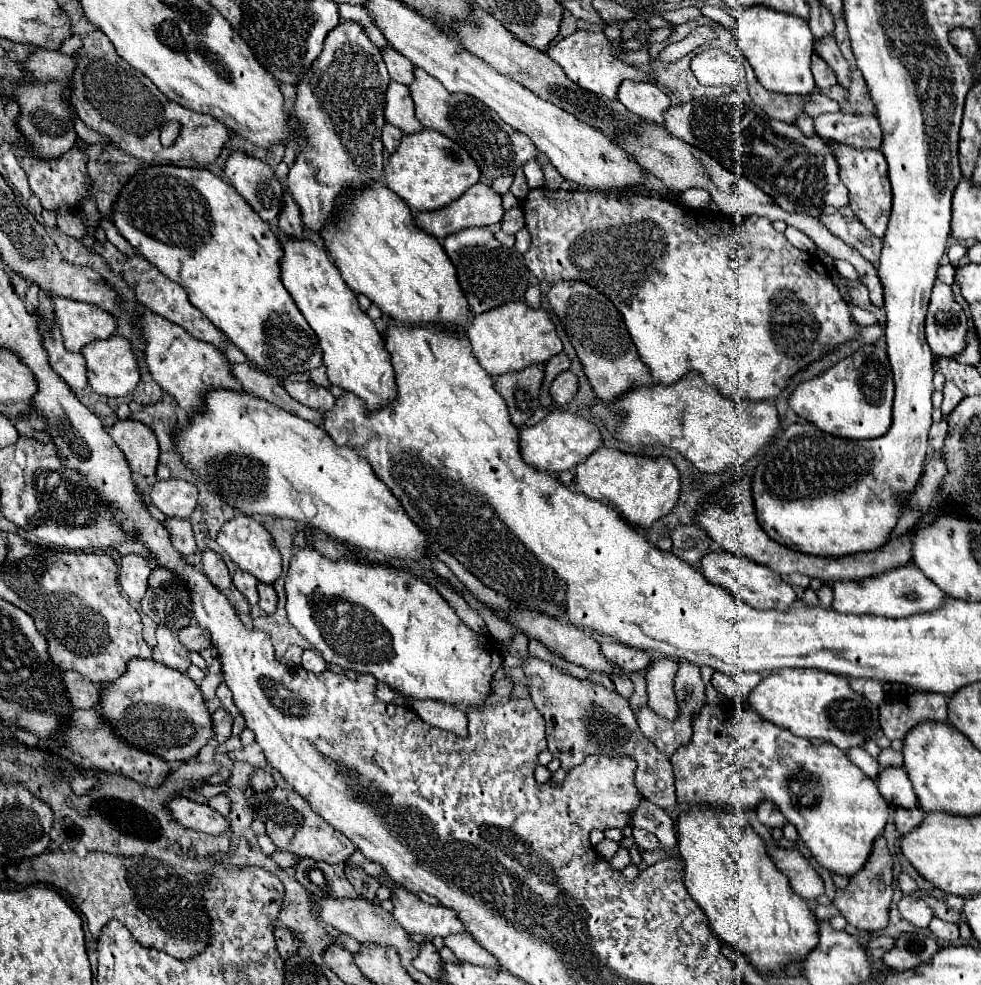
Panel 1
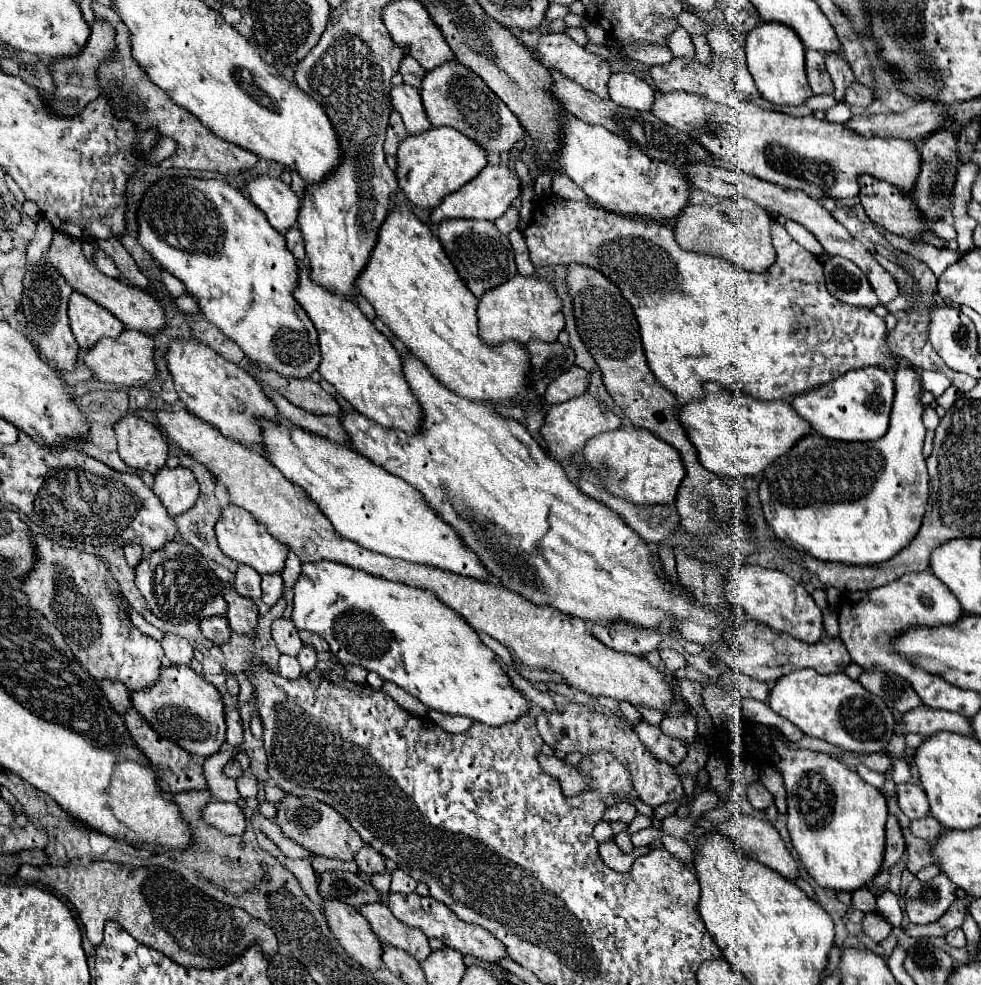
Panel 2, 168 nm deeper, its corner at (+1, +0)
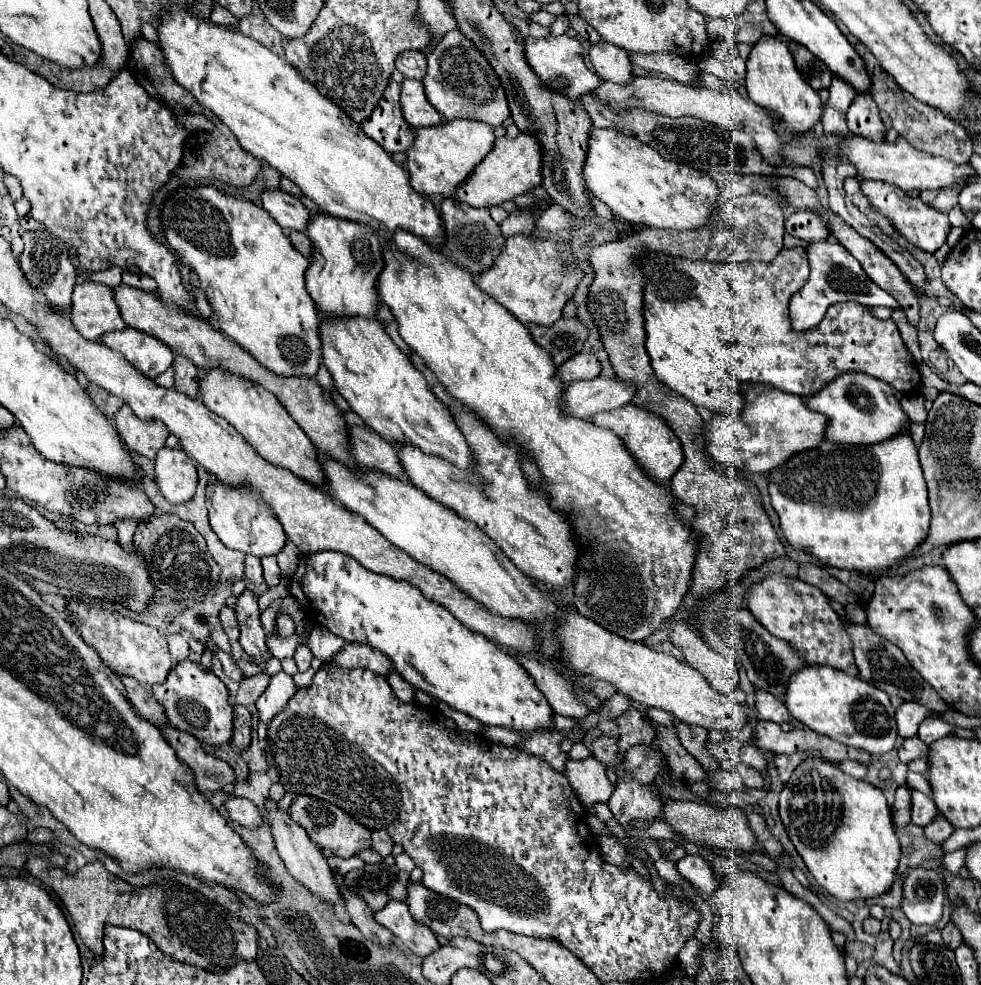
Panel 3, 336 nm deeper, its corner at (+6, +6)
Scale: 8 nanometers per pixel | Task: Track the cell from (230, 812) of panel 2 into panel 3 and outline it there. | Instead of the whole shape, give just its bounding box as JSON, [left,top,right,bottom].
[226,797,264,829]

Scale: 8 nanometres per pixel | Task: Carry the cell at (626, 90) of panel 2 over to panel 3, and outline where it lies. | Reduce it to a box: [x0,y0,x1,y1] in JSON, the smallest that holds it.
[590,41,632,85]

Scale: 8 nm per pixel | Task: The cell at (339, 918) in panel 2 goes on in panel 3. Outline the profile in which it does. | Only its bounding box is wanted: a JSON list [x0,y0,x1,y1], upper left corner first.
[264,799,342,905]

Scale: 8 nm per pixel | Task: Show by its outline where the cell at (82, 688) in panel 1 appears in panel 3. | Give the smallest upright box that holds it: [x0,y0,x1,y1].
[120,677,168,725]

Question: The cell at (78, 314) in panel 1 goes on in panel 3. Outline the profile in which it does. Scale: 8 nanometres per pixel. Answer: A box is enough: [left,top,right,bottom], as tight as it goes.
[70,281,126,339]

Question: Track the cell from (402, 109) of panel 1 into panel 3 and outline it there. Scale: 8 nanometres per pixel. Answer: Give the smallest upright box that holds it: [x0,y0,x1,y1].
[400,79,444,129]

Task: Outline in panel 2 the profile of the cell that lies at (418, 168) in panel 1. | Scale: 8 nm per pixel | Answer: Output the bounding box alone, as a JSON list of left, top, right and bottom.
[397,127,487,207]

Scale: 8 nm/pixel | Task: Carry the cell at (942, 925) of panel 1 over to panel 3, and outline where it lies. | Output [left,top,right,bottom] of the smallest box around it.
[942,923,962,949]

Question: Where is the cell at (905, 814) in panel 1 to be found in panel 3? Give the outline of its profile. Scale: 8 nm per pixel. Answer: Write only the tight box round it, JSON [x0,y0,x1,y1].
[924,815,954,843]

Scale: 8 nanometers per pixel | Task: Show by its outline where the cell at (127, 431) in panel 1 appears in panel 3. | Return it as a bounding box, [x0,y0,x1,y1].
[116,405,168,459]

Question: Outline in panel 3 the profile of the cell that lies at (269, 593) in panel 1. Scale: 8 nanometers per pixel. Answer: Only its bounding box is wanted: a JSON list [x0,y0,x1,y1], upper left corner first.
[262,557,280,587]

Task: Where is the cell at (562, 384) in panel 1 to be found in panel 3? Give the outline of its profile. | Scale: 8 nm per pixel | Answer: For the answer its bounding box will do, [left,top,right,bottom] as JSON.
[558,353,602,383]

